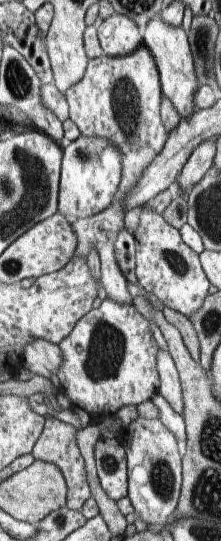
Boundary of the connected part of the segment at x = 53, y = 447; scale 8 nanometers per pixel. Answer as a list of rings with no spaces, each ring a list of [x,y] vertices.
[[[47,416],[42,434],[31,450],[35,460],[58,465],[58,468],[64,473],[65,480],[68,482],[68,503],[66,506],[74,511],[82,510],[82,507],[91,497],[90,488],[88,488],[88,482],[86,482],[85,458],[77,444],[77,432],[78,430],[74,426],[55,417]]]

